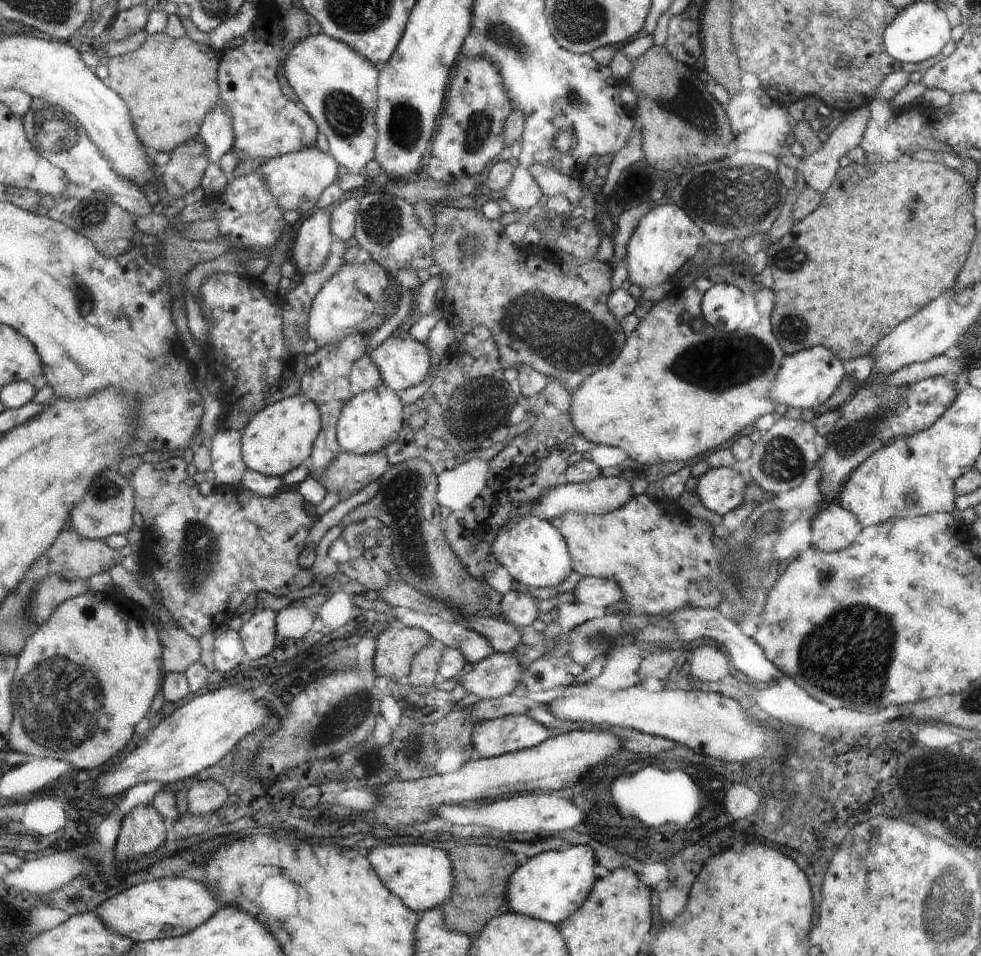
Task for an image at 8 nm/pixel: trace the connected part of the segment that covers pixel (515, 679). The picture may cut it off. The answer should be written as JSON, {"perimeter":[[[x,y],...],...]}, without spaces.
{"perimeter":[[[495,652],[474,664],[472,671],[459,680],[469,690],[470,700],[497,699],[519,686],[523,672],[514,653]]]}

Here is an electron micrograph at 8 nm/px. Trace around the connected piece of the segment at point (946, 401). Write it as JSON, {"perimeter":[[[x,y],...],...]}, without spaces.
{"perimeter":[[[943,376],[900,386],[890,384],[889,377],[872,386],[859,385],[853,397],[840,408],[843,413],[838,426],[834,424],[825,436],[827,446],[822,455],[824,466],[820,478],[823,504],[837,501],[845,482],[877,448],[892,445],[898,437],[910,437],[934,425],[957,398],[954,385]]]}

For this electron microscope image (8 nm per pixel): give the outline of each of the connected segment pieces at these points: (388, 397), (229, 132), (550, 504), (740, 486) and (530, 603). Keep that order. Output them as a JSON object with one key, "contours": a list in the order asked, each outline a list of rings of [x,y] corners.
{"contours":[[[[386,386],[380,389],[369,390],[366,393],[353,395],[341,410],[341,416],[337,422],[337,441],[342,451],[353,455],[367,455],[382,451],[386,444],[396,440],[396,434],[400,432],[406,418],[402,418],[404,412],[403,402],[396,393]]],[[[220,102],[216,109],[206,117],[200,136],[209,146],[209,159],[212,163],[222,162],[224,156],[233,150],[234,127],[232,117]]],[[[605,477],[595,478],[593,481],[585,483],[566,483],[559,485],[555,489],[547,491],[544,498],[540,500],[542,519],[550,520],[557,517],[566,511],[578,511],[579,513],[589,515],[605,515],[616,509],[621,509],[624,505],[628,505],[634,497],[632,492],[632,480],[623,479],[620,477]]],[[[710,467],[699,479],[695,491],[708,510],[723,517],[743,503],[747,479],[738,471],[728,467]]],[[[507,590],[501,598],[502,609],[501,618],[512,623],[518,628],[532,625],[537,618],[538,607],[533,596],[524,591],[520,593],[516,590]]]]}

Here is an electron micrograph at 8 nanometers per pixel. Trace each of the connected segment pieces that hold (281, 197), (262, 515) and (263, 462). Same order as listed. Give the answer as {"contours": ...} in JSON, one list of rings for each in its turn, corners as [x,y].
{"contours":[[[[306,147],[297,153],[268,159],[257,168],[256,172],[262,175],[268,190],[277,199],[284,212],[291,214],[294,212],[304,214],[316,208],[315,204],[320,194],[340,176],[336,159],[330,153],[320,151],[318,147]]],[[[174,457],[160,463],[144,463],[131,480],[137,490],[137,510],[142,513],[147,526],[157,541],[168,540],[165,555],[160,557],[162,570],[154,572],[151,580],[161,593],[162,602],[169,608],[176,622],[197,639],[206,632],[217,634],[225,629],[238,606],[251,592],[266,591],[276,596],[288,592],[302,592],[312,582],[312,572],[298,568],[300,552],[312,526],[312,518],[304,512],[304,498],[290,488],[277,495],[263,497],[248,494],[242,487],[216,485],[212,495],[204,496],[193,477],[189,457]]],[[[300,393],[262,407],[241,430],[241,455],[247,468],[269,477],[284,477],[312,456],[321,424],[317,403]]]]}

